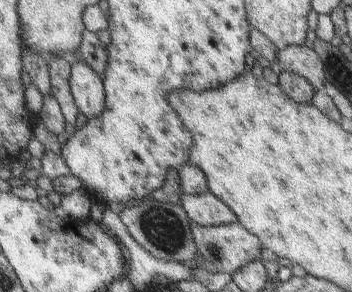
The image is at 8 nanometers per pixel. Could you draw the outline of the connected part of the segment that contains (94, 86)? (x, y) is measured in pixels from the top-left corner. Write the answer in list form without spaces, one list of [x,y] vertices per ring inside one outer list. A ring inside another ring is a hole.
[[[84,61],[71,65],[69,90],[77,110],[87,119],[94,119],[104,111],[106,106],[104,82]]]

